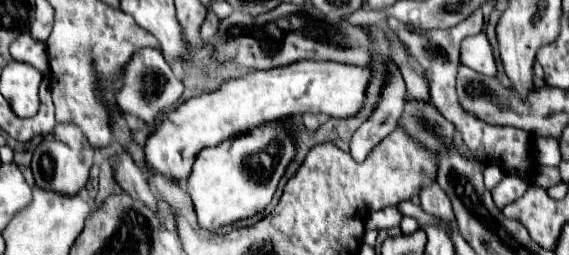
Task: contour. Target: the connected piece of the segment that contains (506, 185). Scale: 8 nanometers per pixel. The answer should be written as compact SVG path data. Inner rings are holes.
M508 174L508 176L504 176L504 180L500 184L496 184L492 188L492 198L494 198L498 208L504 208L512 200L518 200L520 196L524 196L526 190L528 190L528 186L522 178Z

